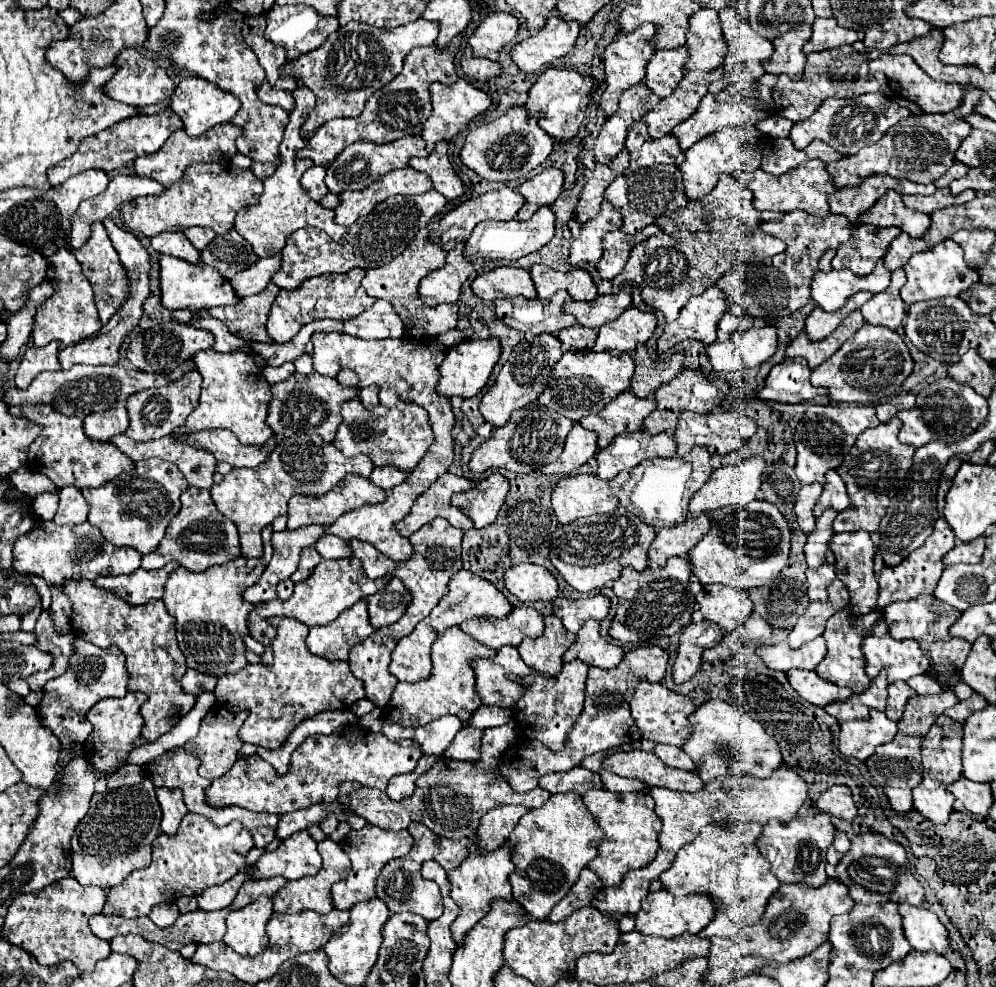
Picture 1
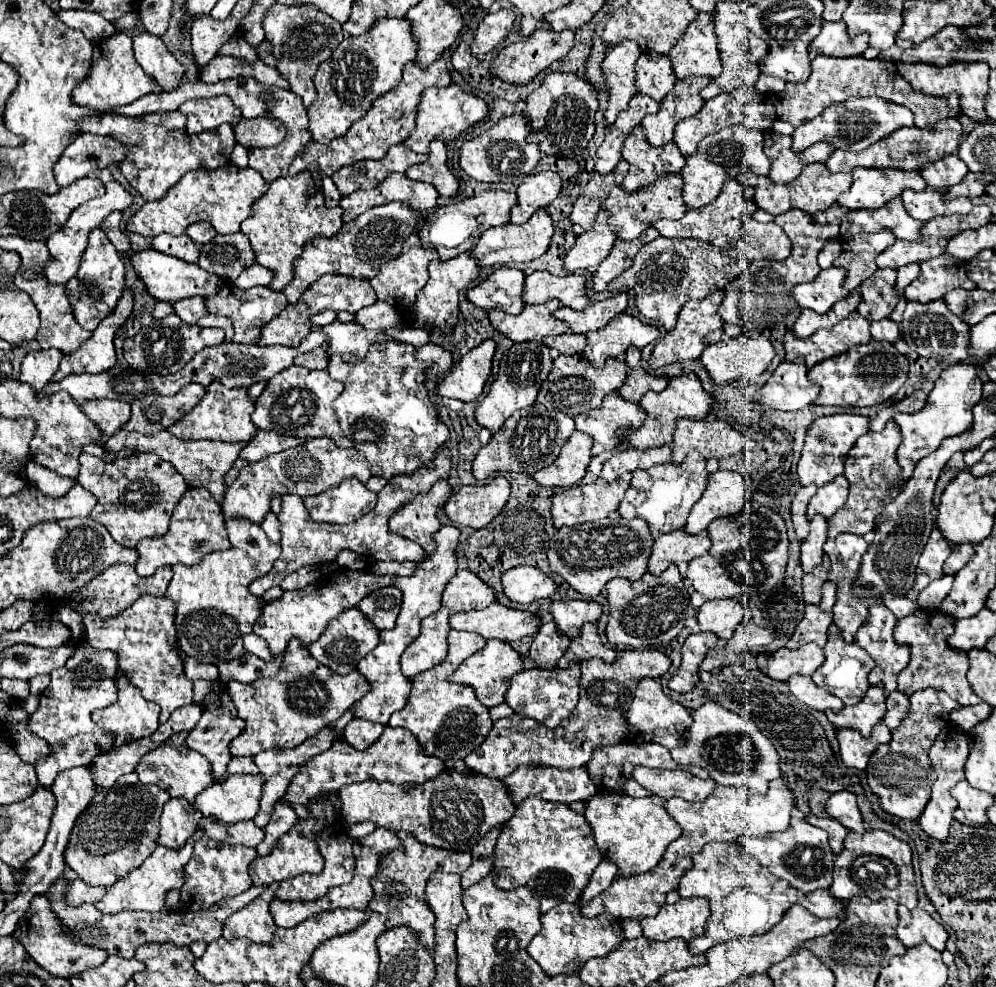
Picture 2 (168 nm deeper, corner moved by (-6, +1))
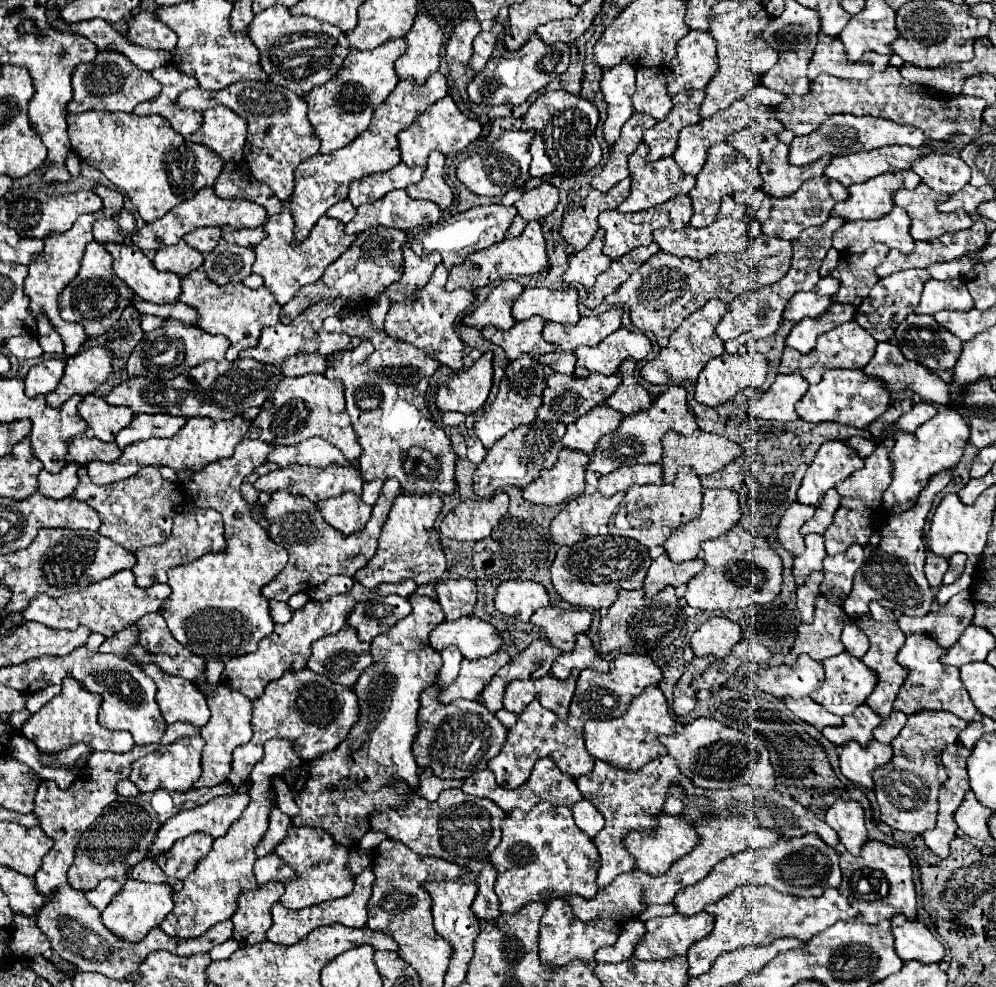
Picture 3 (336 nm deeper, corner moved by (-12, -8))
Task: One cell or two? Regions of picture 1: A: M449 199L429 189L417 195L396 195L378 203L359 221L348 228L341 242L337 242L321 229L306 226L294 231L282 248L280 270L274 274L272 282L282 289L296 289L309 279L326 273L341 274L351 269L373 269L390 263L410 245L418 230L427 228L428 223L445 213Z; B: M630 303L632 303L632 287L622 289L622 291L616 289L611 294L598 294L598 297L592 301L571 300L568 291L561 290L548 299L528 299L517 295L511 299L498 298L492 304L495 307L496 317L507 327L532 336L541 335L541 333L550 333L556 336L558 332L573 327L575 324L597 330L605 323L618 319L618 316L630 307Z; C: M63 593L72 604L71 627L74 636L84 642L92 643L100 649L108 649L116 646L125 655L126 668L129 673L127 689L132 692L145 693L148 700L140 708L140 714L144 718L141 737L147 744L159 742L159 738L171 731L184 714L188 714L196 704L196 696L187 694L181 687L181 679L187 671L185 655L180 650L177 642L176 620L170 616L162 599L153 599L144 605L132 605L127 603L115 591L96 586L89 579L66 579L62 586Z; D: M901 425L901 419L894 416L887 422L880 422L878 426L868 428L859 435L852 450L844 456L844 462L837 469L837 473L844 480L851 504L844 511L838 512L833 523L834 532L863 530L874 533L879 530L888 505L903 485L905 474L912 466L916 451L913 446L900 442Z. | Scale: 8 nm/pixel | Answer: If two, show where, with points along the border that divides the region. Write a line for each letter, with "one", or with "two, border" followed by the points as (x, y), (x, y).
A: one
B: two, border (570, 300), (562, 307), (575, 318), (577, 323)
C: one
D: one

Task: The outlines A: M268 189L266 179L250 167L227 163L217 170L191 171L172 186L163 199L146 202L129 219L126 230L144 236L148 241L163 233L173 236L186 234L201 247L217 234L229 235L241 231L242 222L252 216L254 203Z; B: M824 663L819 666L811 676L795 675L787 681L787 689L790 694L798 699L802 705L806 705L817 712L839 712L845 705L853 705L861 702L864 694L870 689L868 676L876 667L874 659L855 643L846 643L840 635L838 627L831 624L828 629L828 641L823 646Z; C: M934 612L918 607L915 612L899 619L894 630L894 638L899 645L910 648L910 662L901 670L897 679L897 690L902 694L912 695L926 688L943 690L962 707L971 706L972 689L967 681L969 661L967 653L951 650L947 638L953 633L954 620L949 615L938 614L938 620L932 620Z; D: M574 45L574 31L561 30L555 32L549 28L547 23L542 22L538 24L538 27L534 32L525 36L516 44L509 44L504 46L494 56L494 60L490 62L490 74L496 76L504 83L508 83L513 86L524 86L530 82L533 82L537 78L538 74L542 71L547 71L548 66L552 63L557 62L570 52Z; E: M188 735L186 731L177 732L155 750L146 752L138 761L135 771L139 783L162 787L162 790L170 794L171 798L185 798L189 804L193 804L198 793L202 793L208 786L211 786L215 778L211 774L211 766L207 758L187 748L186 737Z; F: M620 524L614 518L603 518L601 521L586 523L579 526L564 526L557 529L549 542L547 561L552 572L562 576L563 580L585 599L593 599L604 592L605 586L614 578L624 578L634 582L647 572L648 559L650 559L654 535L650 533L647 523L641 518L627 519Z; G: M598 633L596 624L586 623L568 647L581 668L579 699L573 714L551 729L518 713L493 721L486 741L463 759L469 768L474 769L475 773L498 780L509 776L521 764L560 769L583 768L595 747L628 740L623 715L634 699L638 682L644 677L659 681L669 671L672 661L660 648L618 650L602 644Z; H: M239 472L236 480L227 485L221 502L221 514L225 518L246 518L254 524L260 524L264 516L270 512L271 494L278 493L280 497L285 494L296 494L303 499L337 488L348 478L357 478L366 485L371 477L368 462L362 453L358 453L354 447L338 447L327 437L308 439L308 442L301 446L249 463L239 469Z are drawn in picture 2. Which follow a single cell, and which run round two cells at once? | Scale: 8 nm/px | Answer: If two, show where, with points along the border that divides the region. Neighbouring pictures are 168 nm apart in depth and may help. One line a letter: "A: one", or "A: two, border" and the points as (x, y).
A: two, border (185, 233), (185, 229), (191, 223), (201, 220), (207, 221), (217, 233)
B: two, border (811, 676), (812, 681), (816, 685), (837, 696), (845, 704)
C: one
D: one
E: one
F: one
G: two, border (618, 650), (615, 658), (610, 662), (594, 656), (580, 663)
H: one

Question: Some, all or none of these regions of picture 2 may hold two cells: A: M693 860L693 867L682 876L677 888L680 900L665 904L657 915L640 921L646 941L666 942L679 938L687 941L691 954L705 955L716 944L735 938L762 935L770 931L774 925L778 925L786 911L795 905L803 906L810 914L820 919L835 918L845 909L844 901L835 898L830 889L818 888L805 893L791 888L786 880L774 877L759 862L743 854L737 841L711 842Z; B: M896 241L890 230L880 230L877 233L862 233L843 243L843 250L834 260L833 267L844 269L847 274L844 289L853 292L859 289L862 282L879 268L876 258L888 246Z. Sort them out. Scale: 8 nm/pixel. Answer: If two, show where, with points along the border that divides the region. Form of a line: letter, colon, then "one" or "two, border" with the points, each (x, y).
A: two, border (680, 897), (703, 897), (708, 903), (710, 911), (702, 932), (687, 941)
B: one

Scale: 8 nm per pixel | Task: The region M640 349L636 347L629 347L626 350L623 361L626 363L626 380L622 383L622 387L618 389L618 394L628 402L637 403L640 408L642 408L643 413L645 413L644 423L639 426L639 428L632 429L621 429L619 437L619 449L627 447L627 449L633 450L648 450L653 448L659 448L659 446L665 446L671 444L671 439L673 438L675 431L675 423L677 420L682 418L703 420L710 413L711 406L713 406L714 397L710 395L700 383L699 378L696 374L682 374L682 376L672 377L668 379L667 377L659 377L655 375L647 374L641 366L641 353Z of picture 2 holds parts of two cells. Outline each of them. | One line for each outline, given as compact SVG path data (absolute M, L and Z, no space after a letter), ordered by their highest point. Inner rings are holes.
M629 347L626 350L623 358L627 367L626 380L617 391L624 400L633 403L638 403L649 391L663 392L669 382L667 377L650 375L645 372L641 366L640 351L636 347Z
M682 374L682 376L672 377L669 379L668 386L663 392L646 393L640 401L638 406L642 408L645 413L644 423L639 428L621 429L619 437L619 449L627 447L633 450L648 450L659 448L671 444L675 431L675 423L682 418L703 420L710 413L711 406L713 406L714 397L710 395L700 383L696 374Z

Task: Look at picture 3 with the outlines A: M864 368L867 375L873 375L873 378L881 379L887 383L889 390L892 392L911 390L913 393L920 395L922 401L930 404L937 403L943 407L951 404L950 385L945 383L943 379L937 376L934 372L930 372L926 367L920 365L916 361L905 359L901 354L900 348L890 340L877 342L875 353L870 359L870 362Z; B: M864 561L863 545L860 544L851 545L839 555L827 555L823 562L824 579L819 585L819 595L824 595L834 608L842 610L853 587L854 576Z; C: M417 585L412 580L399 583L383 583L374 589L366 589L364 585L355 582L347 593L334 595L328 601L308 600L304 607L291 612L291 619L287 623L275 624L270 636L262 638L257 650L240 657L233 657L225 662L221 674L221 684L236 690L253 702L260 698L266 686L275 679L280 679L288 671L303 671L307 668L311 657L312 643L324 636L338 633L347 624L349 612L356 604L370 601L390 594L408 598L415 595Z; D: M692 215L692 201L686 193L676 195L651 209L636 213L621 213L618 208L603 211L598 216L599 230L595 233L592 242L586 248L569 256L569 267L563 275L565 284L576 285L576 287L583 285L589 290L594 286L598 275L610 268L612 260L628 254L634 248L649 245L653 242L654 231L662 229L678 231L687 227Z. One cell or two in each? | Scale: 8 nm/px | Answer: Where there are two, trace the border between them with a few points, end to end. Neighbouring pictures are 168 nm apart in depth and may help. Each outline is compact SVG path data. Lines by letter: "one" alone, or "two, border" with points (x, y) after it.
A: one
B: one
C: one
D: two, border (599, 228), (604, 231), (601, 250), (611, 260)

